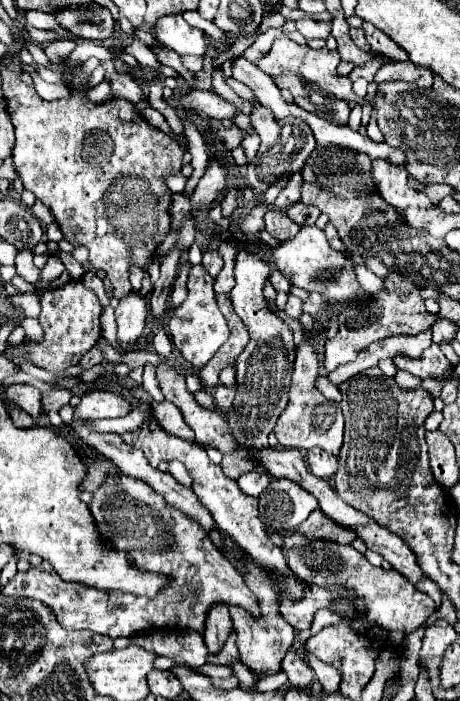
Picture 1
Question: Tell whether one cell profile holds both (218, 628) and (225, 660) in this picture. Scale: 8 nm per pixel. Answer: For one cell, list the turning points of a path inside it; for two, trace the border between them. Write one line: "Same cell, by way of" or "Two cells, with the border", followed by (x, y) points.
Two cells, with the border (208, 654), (215, 656), (217, 653), (220, 653), (233, 629)

